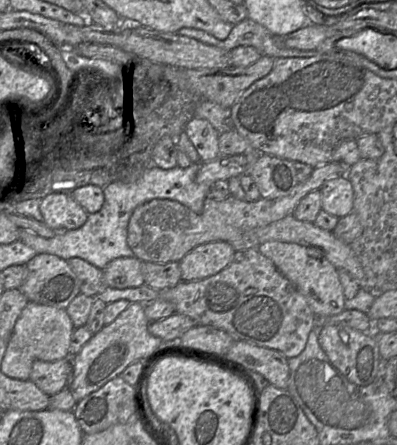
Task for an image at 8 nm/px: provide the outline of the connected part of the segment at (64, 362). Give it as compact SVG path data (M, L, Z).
M72 357L53 362L37 360L33 363L29 380L42 392L53 396L69 387L72 374Z

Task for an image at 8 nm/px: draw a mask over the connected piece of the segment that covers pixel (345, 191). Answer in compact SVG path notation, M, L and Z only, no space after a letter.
M346 175L326 180L320 188L322 209L338 218L353 211L354 191Z

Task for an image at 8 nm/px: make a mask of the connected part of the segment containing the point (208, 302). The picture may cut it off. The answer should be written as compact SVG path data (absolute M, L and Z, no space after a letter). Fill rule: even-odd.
M258 249L236 251L231 263L217 274L199 281L180 281L165 290L155 290L146 284L126 289L106 287L98 296L106 304L124 299L144 305L163 299L171 302L175 311L193 319L198 325L213 326L226 331L235 341L243 340L261 347L275 349L286 358L299 355L308 335L315 327L316 315L304 296Z

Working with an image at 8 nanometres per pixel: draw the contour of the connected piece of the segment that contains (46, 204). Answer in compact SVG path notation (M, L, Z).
M52 192L40 200L43 222L56 232L80 228L87 220L86 210L71 196L71 193Z

